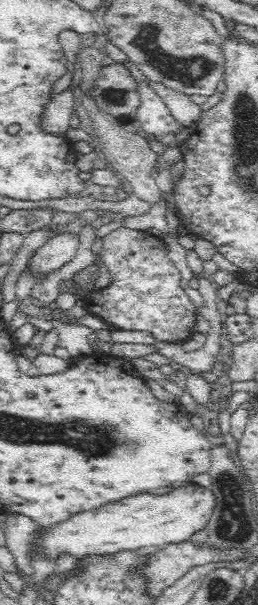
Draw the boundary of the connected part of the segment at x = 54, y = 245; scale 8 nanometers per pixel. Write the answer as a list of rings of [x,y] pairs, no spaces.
[[[62,233],[53,236],[47,244],[41,246],[38,250],[28,257],[27,274],[39,274],[39,272],[49,272],[65,264],[76,254],[80,241],[78,234]]]

